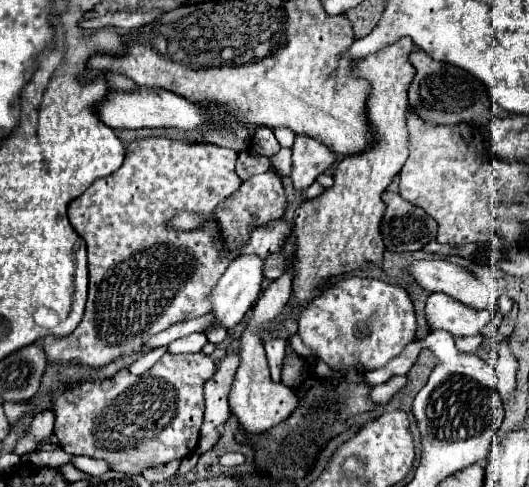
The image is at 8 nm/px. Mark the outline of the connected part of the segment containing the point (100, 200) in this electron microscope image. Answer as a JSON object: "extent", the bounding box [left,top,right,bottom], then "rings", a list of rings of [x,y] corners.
{"extent":[42,138,294,366],"rings":[[[144,138],[134,140],[126,148],[124,164],[118,172],[96,180],[82,196],[70,202],[68,218],[72,228],[84,238],[88,248],[88,270],[90,270],[90,292],[88,304],[82,322],[68,336],[46,336],[42,340],[48,362],[78,362],[88,366],[104,366],[126,352],[136,352],[138,342],[144,336],[158,334],[172,324],[198,318],[210,312],[208,296],[218,284],[218,278],[224,274],[228,264],[242,254],[258,254],[264,258],[264,274],[270,274],[270,280],[280,278],[284,268],[284,242],[290,238],[294,224],[286,220],[270,222],[262,228],[256,228],[244,248],[234,254],[222,254],[218,250],[218,238],[214,222],[208,222],[202,230],[182,234],[166,230],[166,222],[178,212],[198,212],[210,216],[220,200],[234,194],[242,180],[234,172],[238,154],[230,148],[218,148],[210,144],[188,144],[168,138]]]}

